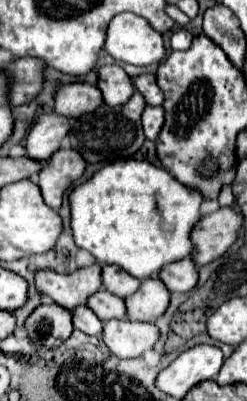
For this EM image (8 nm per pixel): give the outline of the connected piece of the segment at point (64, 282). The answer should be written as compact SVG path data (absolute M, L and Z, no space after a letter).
M92 264L86 268L76 268L70 274L58 274L54 270L38 270L34 284L36 290L58 306L66 310L74 310L80 304L86 304L86 298L102 288L100 282L100 264Z

